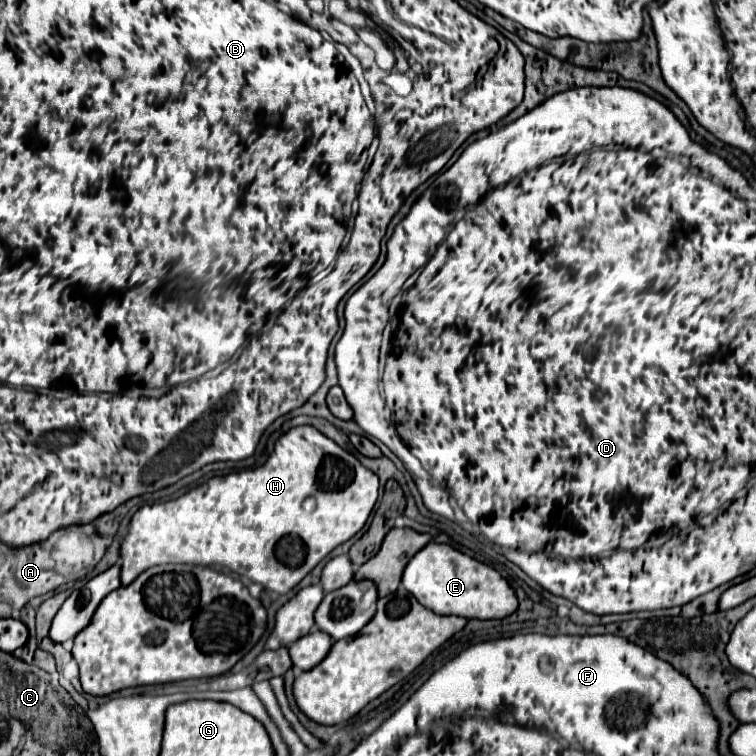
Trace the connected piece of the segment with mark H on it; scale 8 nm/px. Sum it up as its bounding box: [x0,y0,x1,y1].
[120,424,378,594]

